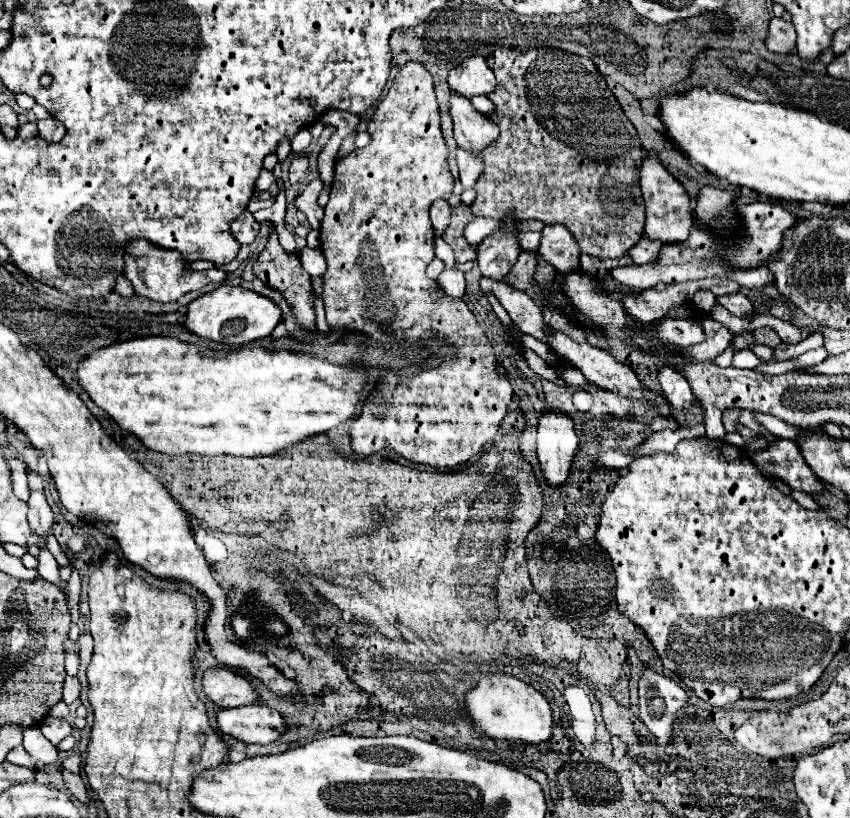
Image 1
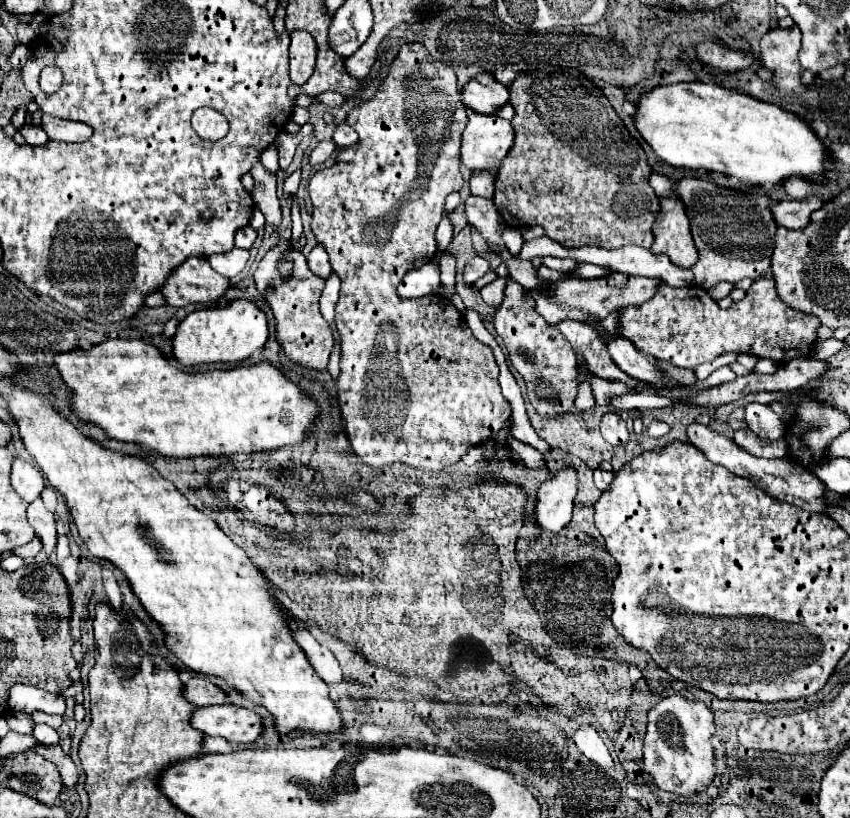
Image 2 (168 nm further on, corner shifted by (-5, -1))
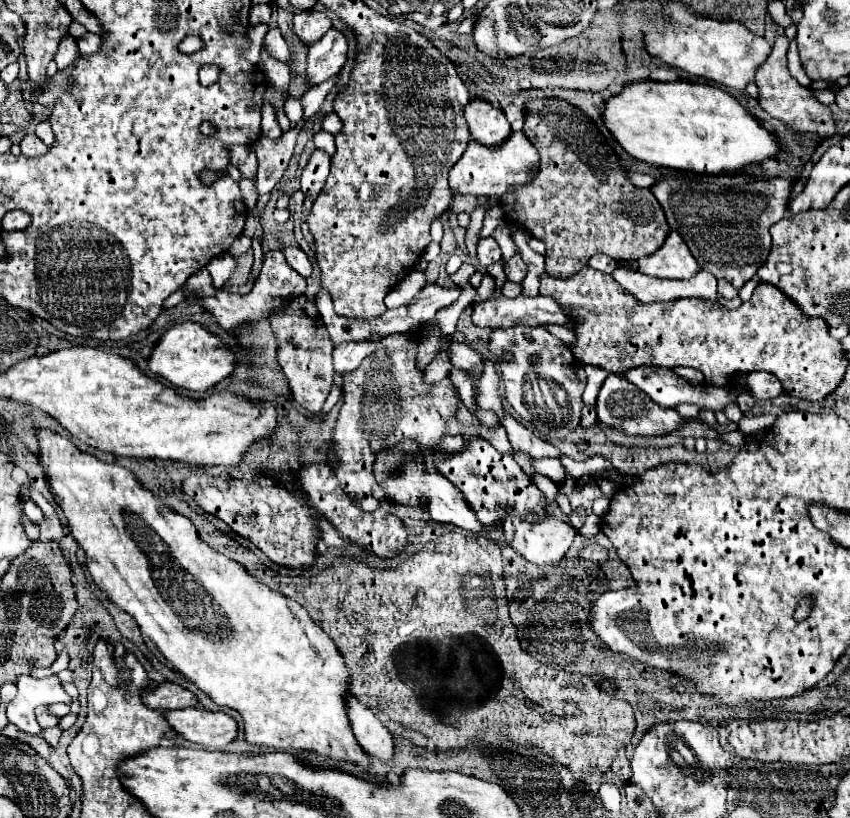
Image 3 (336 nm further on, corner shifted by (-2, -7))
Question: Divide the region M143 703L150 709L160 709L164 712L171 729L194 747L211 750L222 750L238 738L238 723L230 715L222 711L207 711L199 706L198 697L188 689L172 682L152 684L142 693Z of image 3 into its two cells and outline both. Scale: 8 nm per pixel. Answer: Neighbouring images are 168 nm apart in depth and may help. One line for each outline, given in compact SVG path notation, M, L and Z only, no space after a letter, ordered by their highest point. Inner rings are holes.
M172 682L152 684L142 693L143 703L150 709L173 711L198 707L198 697L188 689Z
M192 707L164 712L171 729L194 747L222 750L238 738L238 723L222 711Z

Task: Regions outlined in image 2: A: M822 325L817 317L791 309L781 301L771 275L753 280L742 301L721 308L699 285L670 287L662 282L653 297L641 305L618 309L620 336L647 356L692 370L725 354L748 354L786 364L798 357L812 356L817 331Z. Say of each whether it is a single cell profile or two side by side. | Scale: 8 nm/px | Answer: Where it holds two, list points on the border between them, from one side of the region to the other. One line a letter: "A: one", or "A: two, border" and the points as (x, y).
A: one

